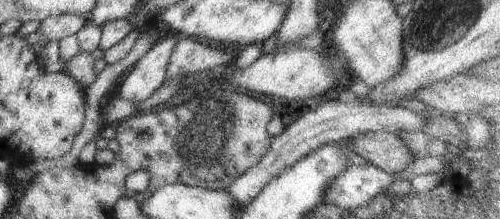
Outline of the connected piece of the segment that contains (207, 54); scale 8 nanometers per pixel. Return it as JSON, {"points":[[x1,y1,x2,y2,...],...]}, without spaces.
{"points":[[181,36,172,51,166,79,182,80,186,75,219,69,231,61,235,62,238,58,238,51,230,47,228,50,229,52,226,52,224,49,201,44,188,36]]}

